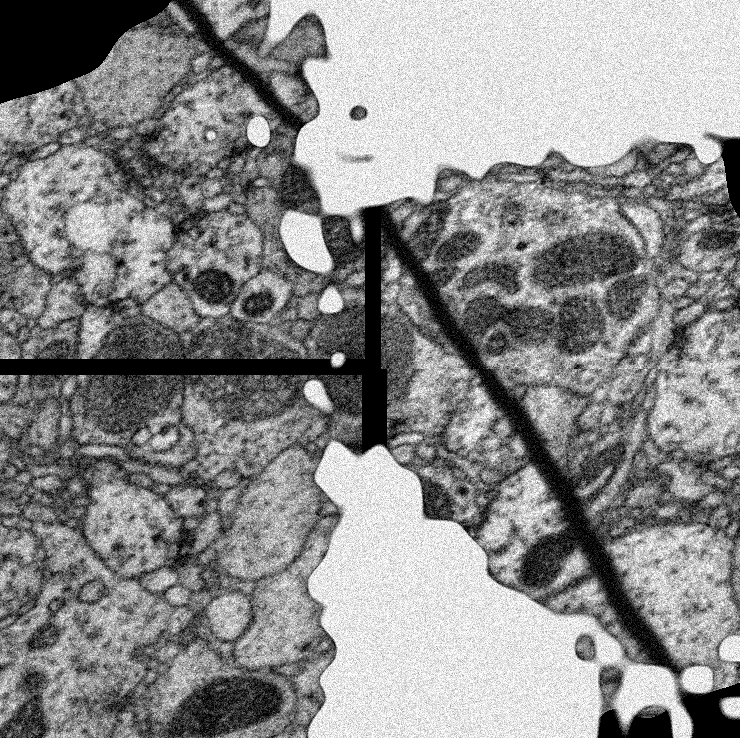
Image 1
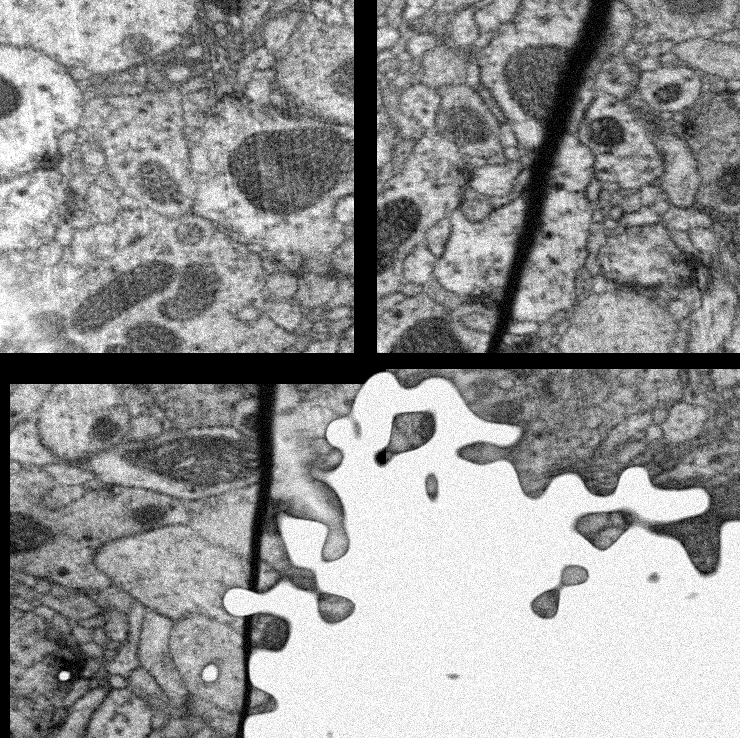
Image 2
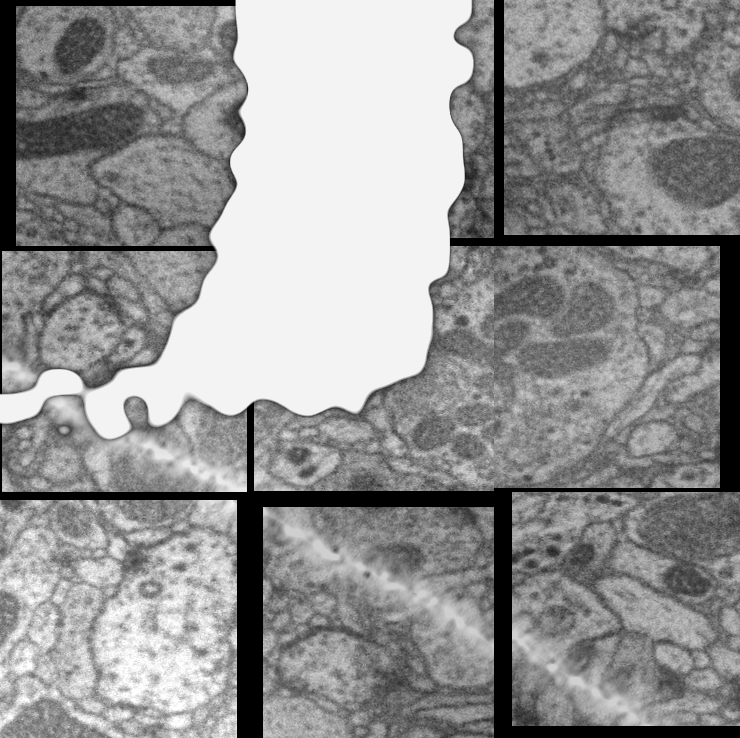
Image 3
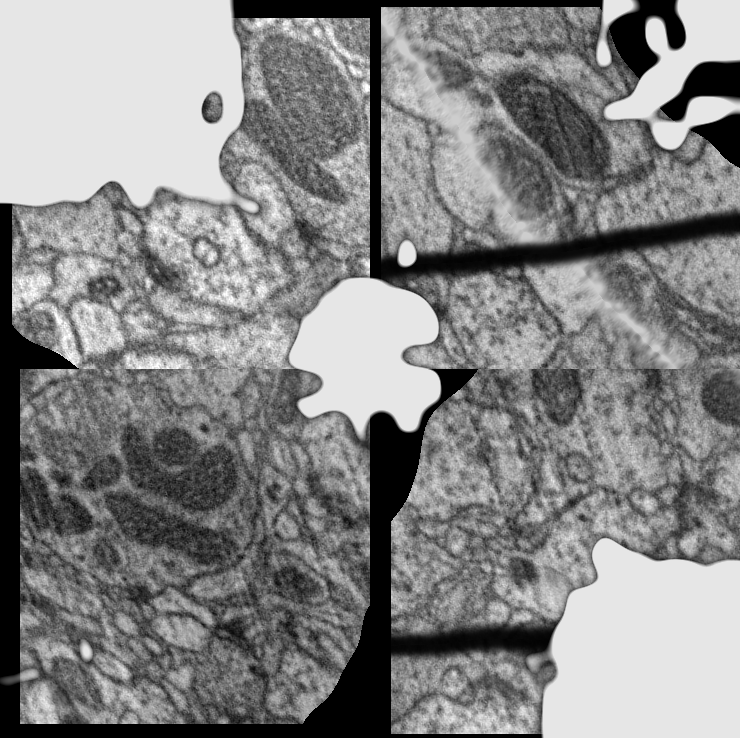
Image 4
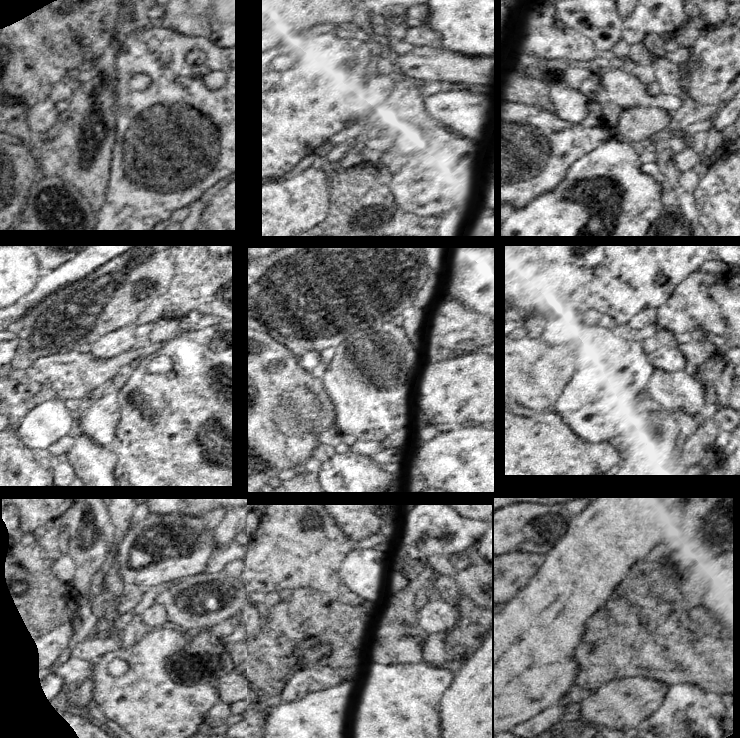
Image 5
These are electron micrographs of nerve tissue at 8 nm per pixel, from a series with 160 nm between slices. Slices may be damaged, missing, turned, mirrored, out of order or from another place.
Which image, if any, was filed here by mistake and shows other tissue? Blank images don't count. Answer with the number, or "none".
none

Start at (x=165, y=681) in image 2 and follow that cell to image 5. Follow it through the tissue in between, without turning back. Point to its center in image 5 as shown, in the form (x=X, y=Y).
(x=523, y=660)

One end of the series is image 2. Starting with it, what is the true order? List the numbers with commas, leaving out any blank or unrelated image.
2, 3, 1, 4, 5

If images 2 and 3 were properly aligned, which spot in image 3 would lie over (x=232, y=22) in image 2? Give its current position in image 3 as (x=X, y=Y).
(x=630, y=32)

